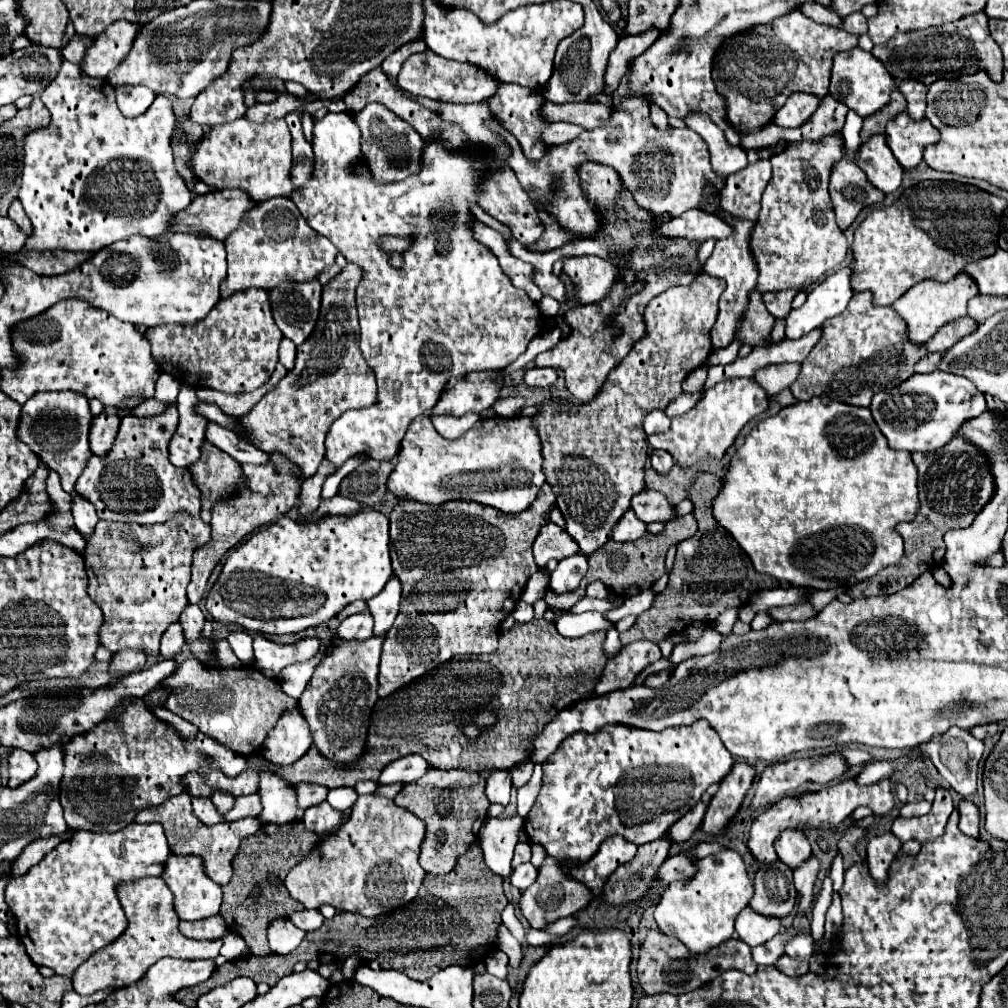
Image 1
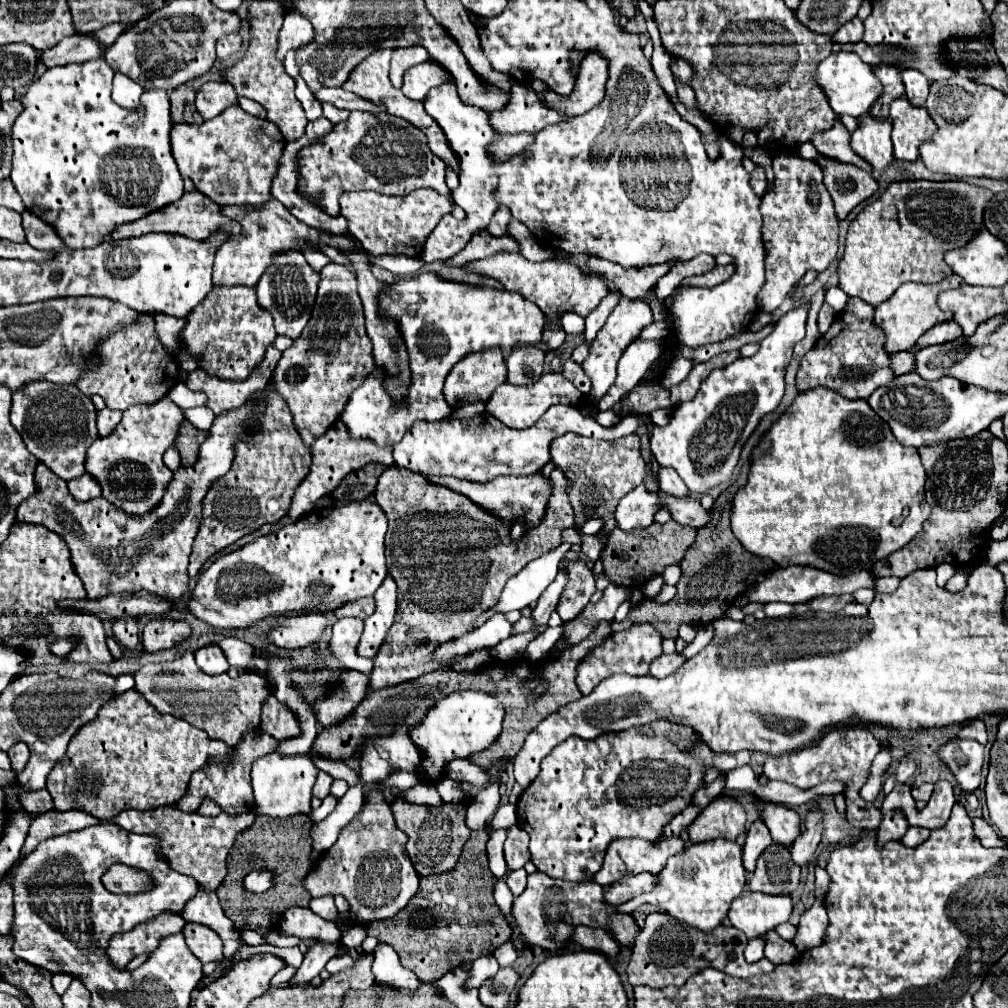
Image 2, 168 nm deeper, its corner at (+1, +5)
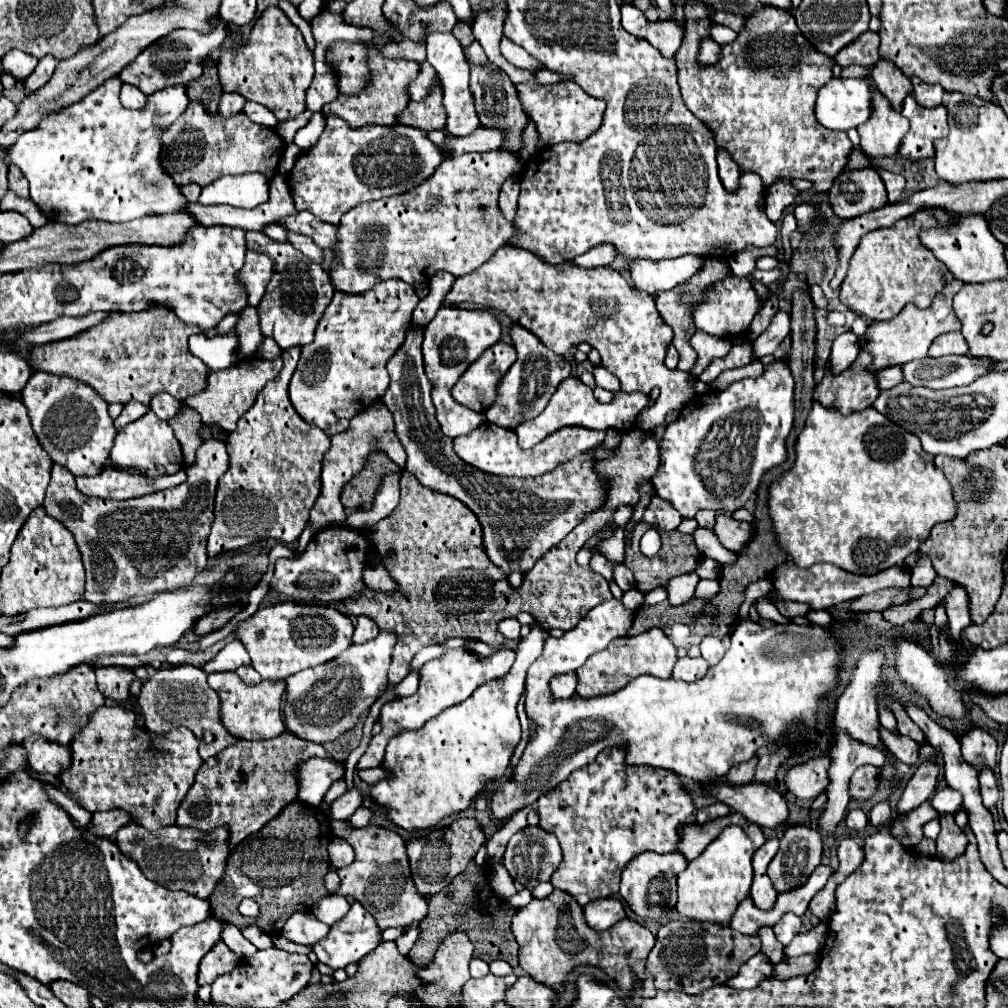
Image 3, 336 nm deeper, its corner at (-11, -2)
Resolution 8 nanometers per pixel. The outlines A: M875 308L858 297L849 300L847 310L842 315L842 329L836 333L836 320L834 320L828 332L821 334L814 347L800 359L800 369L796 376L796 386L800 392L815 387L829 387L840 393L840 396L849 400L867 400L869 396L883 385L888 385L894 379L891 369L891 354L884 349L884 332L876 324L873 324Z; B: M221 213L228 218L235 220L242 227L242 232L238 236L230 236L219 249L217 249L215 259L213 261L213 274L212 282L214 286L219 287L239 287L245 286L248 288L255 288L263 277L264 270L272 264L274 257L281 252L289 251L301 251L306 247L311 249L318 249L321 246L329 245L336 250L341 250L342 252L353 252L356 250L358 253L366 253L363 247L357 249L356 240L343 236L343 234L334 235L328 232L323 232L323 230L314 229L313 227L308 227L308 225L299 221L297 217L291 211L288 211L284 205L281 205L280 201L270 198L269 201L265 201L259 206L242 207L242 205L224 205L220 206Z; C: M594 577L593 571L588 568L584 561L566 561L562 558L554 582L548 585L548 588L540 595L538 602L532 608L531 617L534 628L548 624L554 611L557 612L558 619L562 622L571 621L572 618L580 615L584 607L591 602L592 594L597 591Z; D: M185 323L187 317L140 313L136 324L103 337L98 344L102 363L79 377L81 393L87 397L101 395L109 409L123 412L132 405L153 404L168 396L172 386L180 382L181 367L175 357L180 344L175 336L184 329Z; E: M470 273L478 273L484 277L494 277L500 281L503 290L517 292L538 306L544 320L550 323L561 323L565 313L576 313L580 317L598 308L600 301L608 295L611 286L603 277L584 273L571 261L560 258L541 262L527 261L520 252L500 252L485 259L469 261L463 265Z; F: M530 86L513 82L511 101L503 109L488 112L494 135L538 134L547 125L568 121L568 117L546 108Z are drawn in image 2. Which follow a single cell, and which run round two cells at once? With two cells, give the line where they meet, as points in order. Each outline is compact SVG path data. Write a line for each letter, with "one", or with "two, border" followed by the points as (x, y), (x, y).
A: one
B: one
C: two, border (559, 570), (561, 569), (567, 575), (567, 581), (555, 605), (555, 610)
D: two, border (154, 314), (153, 328), (156, 332), (155, 334), (163, 346), (174, 356)
E: one
F: one

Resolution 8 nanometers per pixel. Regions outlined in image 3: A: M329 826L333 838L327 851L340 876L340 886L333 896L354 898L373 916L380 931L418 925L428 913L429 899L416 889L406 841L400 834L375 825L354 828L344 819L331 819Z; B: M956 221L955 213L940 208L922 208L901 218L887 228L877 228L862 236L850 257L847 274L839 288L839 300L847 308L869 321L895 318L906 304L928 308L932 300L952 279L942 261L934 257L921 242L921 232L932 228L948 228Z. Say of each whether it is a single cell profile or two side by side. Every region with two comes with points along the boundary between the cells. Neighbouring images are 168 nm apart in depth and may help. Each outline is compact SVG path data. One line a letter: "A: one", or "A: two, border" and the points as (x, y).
A: two, border (333, 837), (341, 837), (352, 848), (354, 855), (350, 863), (337, 869)
B: one

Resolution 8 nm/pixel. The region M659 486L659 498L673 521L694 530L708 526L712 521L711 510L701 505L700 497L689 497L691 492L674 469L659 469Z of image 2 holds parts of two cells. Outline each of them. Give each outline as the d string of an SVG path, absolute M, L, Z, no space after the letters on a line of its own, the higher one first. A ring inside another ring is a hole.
M671 468L659 469L659 486L663 493L668 493L671 497L689 497L691 493L678 475L678 472Z
M659 490L659 498L663 508L671 514L671 519L680 525L693 527L694 530L701 529L709 525L712 521L711 510L701 505L700 497L671 497L668 493Z

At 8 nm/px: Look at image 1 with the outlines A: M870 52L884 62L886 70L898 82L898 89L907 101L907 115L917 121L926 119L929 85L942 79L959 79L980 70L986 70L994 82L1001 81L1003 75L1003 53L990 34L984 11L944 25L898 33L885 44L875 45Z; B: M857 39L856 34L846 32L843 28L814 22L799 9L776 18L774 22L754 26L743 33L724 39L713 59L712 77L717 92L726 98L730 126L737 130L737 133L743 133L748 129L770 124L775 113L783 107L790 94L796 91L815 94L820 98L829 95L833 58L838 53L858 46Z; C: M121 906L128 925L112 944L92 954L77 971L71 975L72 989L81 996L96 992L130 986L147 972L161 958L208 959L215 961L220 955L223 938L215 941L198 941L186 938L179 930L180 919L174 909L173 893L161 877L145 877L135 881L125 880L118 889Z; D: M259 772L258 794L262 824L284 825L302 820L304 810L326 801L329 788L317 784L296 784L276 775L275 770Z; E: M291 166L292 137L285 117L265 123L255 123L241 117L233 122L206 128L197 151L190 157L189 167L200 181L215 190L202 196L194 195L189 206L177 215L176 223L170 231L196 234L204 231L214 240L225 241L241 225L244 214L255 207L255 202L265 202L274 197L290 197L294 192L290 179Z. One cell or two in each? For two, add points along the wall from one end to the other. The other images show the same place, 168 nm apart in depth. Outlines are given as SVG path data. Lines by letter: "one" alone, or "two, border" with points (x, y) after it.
A: two, border (898, 82), (902, 79), (912, 78), (922, 82), (927, 87)
B: one
C: one
D: two, border (294, 785), (296, 804), (303, 811)
E: two, border (215, 190), (239, 188), (247, 192), (255, 201)

